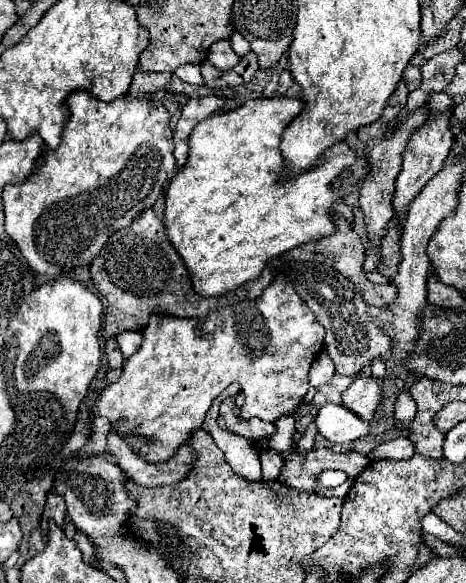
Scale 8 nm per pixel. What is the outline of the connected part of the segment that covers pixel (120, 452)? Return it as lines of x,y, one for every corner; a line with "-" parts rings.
114,430
108,434
108,454
126,472
126,476
142,486
166,486
180,482
190,472
194,458
194,450
188,444
182,444
170,460
150,464

